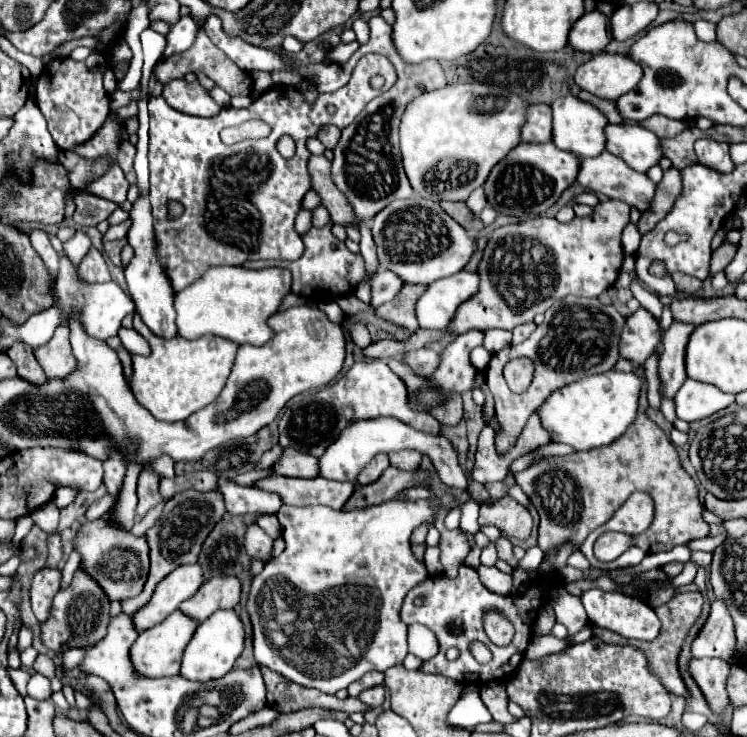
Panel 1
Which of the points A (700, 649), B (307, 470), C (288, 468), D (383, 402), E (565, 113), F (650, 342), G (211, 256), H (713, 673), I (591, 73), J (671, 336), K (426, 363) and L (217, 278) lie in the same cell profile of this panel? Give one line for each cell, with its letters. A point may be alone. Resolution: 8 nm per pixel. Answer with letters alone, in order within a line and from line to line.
A
B C
D
E
F
G
H
I
J
K
L

